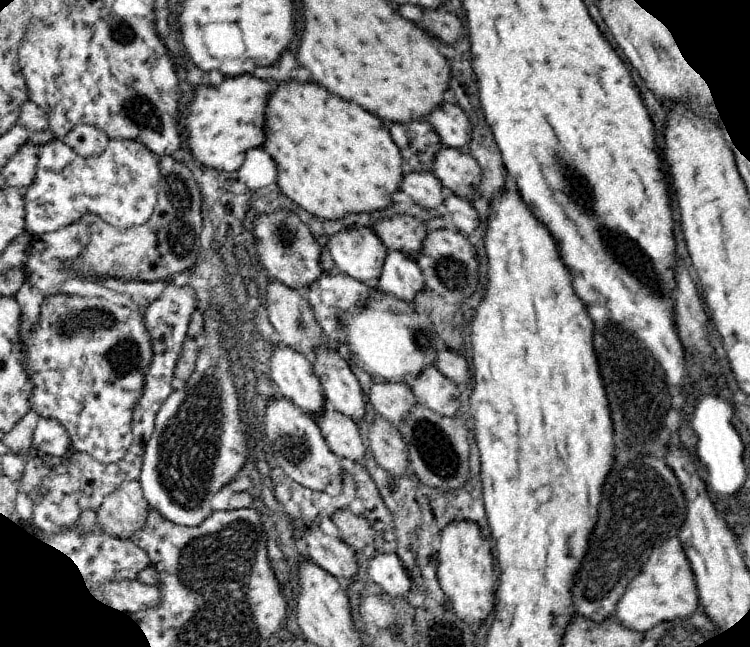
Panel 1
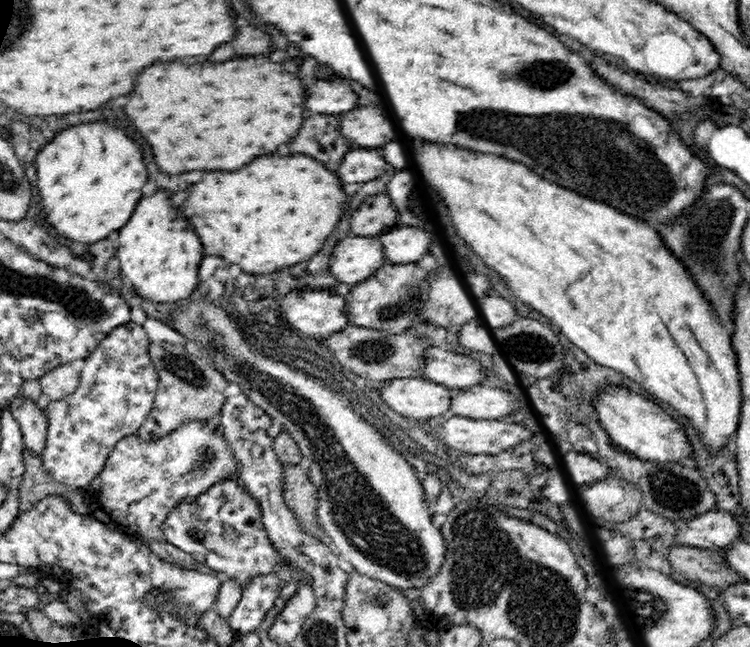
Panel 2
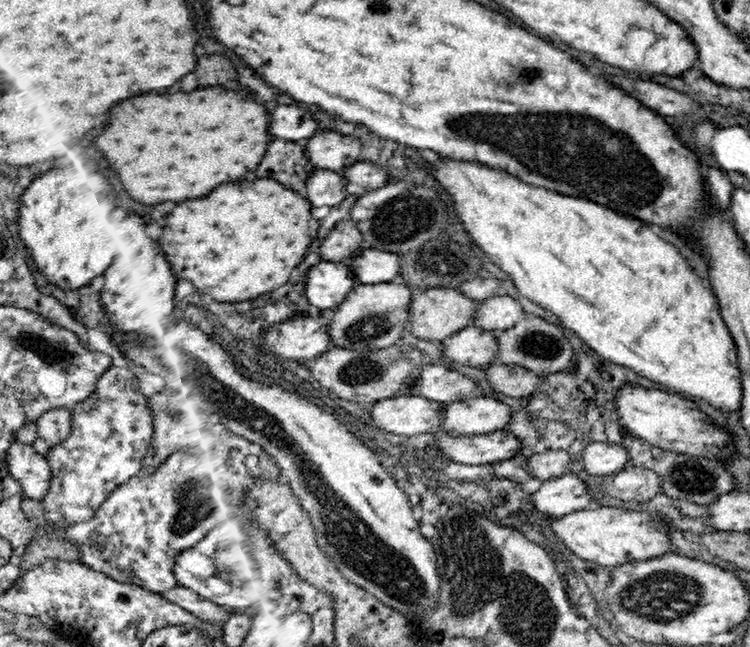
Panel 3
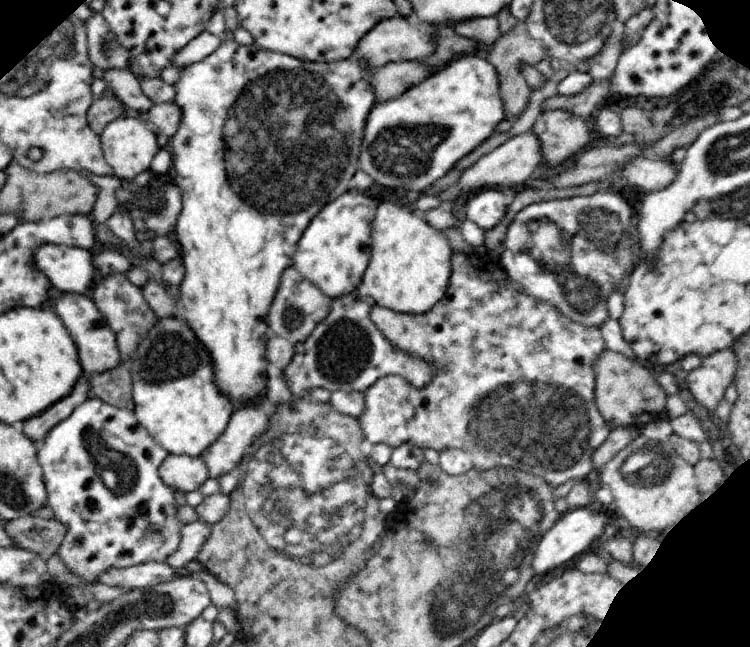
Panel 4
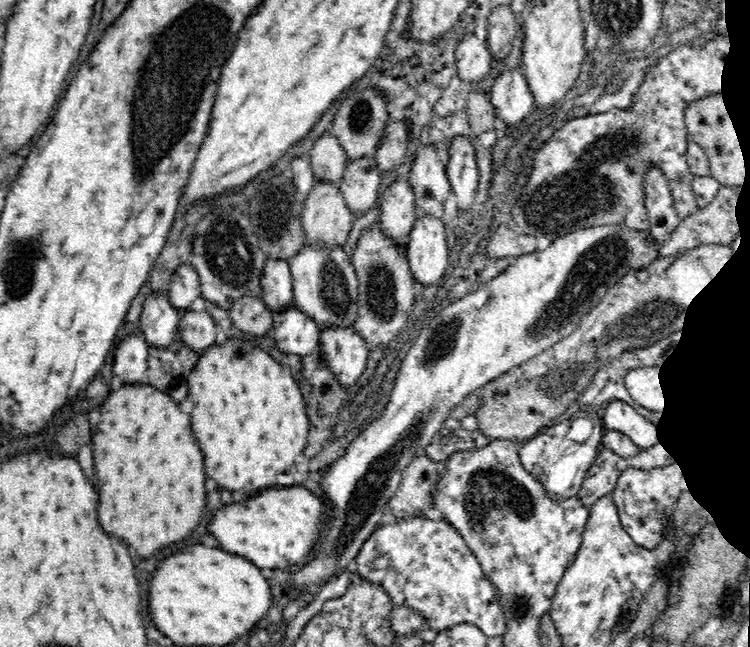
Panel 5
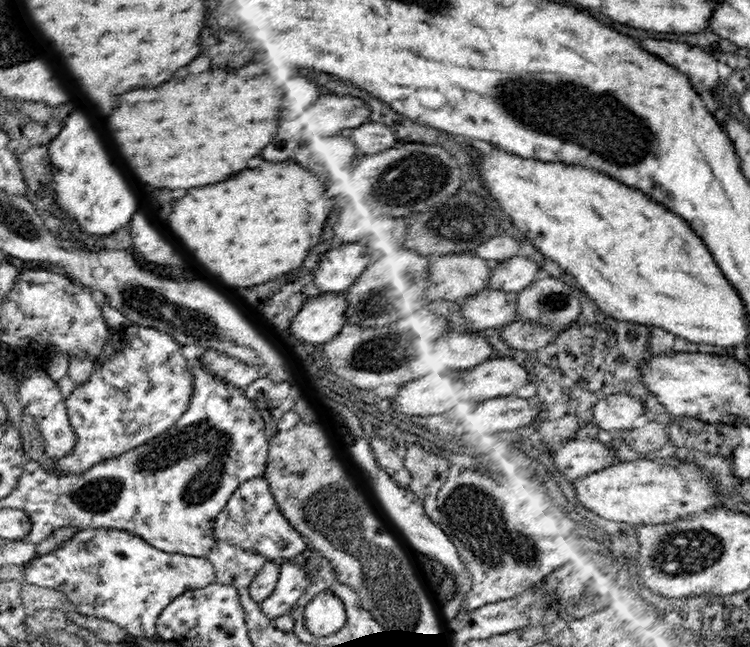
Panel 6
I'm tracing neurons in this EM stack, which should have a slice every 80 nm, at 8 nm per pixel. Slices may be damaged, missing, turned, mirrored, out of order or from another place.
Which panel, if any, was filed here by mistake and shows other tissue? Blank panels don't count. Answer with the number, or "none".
4

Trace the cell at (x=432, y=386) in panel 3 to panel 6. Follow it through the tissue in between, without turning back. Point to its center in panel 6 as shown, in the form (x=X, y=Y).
(x=460, y=351)

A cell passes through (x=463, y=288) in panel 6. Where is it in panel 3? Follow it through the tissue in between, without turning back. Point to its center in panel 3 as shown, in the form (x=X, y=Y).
(x=437, y=313)

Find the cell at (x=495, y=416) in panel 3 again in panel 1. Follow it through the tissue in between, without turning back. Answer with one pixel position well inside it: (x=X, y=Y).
(x=341, y=435)

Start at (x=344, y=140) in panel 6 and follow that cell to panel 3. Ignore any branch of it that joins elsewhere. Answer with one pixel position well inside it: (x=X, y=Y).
(x=326, y=188)

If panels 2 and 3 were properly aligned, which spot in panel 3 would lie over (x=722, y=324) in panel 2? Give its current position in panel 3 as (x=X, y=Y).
(x=716, y=310)

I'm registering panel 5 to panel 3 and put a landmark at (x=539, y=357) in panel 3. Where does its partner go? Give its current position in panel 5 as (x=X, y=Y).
(x=372, y=129)

